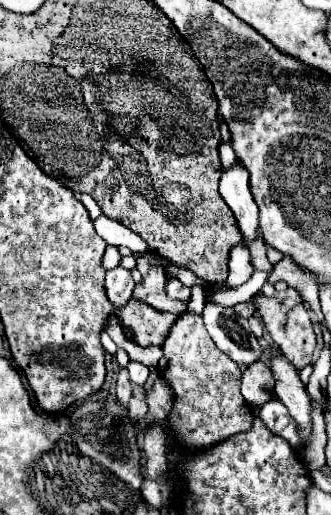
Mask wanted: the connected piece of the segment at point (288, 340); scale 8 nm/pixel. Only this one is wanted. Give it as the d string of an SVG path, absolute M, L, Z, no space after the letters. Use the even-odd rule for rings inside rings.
M287 288L285 292L277 292L273 298L259 296L257 304L259 304L259 312L261 312L261 318L263 318L263 324L265 324L267 332L271 334L275 344L279 344L285 358L297 370L311 364L311 356L315 352L315 330L313 330L309 314L307 314L307 310L303 306L301 294L295 288ZM281 312L285 312L285 316L281 316Z

